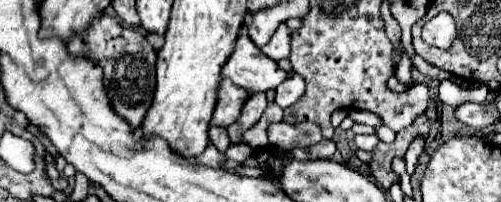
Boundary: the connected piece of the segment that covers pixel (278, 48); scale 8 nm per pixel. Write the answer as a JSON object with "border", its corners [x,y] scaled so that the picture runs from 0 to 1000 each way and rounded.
{"border":[[[563,114],[551,163],[543,173],[543,193],[523,233],[527,272],[543,282],[547,302],[559,302],[559,292],[575,292],[579,282],[579,213],[575,213],[575,134]]]}

